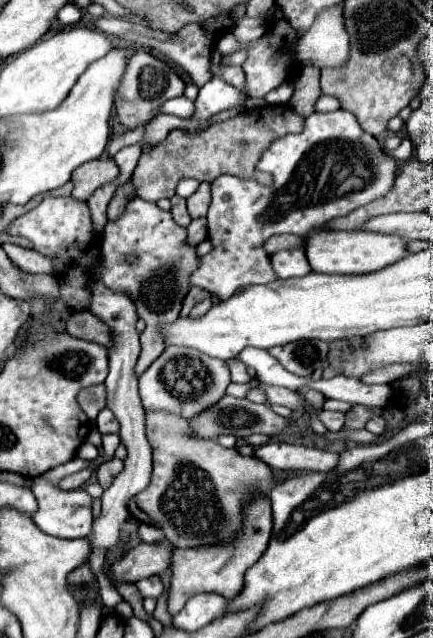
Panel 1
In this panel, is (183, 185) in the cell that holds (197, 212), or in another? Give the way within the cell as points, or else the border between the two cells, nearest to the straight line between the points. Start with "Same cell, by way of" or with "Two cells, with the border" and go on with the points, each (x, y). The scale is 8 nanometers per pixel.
Two cells, with the border (186, 199), (189, 198), (192, 194), (194, 194), (194, 192), (196, 192), (201, 183)

